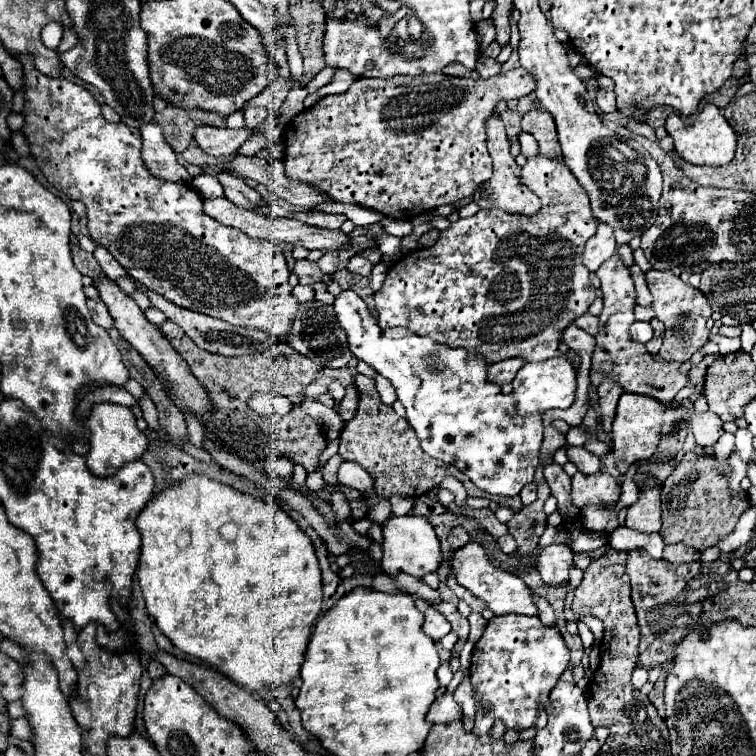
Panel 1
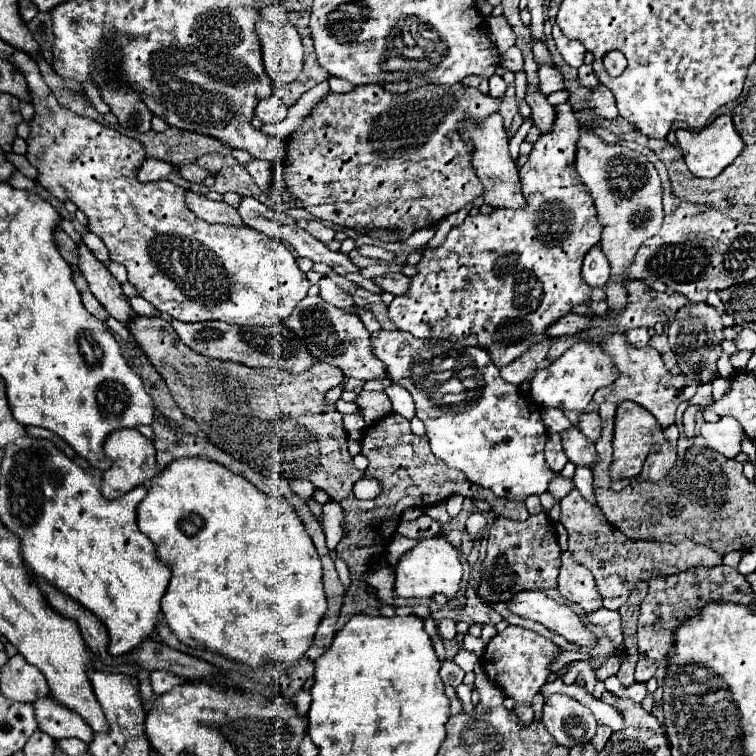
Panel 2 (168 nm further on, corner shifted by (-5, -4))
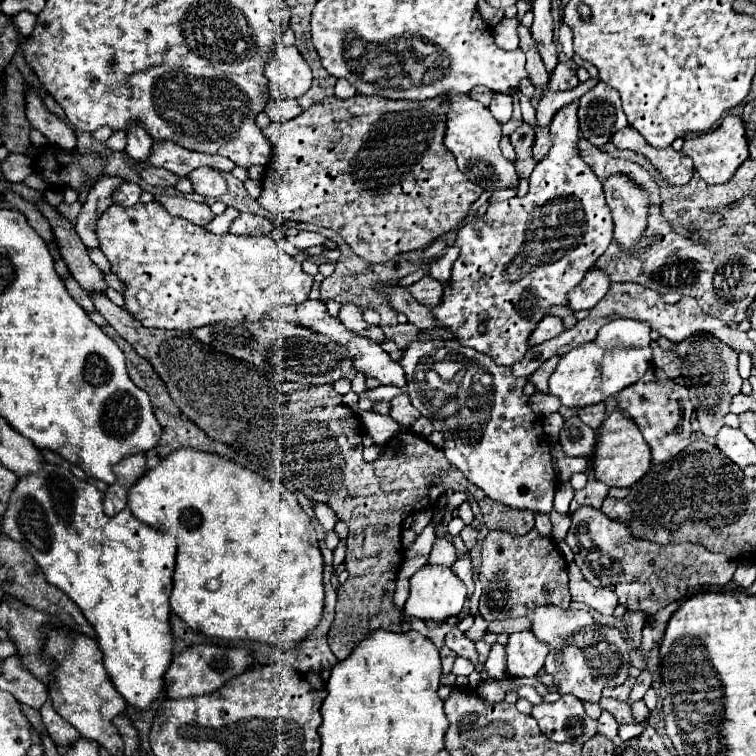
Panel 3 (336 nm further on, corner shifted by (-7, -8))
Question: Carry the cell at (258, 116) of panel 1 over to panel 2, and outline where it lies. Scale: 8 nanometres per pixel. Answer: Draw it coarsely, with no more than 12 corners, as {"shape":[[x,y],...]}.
{"shape":[[272,94],[256,106],[264,124],[286,118],[288,106]]}

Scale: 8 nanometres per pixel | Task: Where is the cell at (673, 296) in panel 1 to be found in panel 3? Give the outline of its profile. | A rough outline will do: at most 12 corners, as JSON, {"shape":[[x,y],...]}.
{"shape":[[708,332],[674,346],[700,430],[740,392],[738,354]]}

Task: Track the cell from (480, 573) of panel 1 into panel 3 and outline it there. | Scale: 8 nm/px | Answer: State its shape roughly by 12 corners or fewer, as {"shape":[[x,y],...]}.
{"shape":[[530,608],[560,694],[598,702],[628,678],[620,630],[586,610]]}

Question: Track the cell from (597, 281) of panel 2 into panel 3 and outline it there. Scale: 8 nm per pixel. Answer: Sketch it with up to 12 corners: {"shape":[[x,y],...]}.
{"shape":[[590,268],[570,292],[572,310],[594,308],[610,290],[606,270]]}

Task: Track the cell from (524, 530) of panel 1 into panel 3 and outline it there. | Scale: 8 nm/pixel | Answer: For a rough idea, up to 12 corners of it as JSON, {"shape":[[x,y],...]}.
{"shape":[[536,528],[492,530],[480,614],[568,608],[568,562]]}

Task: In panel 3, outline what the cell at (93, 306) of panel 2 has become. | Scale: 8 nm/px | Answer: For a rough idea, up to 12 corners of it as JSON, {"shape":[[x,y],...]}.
{"shape":[[64,278],[70,296],[86,310],[96,312],[90,296],[72,280]]}

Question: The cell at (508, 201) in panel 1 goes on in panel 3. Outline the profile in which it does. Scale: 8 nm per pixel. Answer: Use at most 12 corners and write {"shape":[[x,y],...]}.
{"shape":[[468,94],[452,102],[446,148],[484,190],[518,188],[502,126]]}

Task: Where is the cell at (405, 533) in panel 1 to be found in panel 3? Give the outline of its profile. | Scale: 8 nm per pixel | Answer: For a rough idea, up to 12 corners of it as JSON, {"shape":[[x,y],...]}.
{"shape":[[426,564],[410,578],[404,614],[458,616],[466,586],[452,566]]}

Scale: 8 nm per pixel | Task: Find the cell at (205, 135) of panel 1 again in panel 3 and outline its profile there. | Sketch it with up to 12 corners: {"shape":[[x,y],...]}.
{"shape":[[200,166],[188,176],[194,192],[218,198],[226,182],[218,170]]}

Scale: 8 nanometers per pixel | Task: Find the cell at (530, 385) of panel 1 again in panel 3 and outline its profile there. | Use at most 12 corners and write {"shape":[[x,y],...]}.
{"shape":[[614,320],[560,358],[548,394],[592,406],[638,382],[650,326]]}

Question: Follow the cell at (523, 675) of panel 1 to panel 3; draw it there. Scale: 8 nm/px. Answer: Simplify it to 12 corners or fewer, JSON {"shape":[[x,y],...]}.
{"shape":[[532,630],[506,644],[506,674],[532,678],[544,668],[550,644]]}

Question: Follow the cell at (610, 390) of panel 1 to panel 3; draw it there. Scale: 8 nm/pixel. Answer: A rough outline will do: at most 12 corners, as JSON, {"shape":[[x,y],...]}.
{"shape":[[588,460],[588,484],[572,498],[570,512],[580,506],[600,508],[608,486],[594,476]]}

